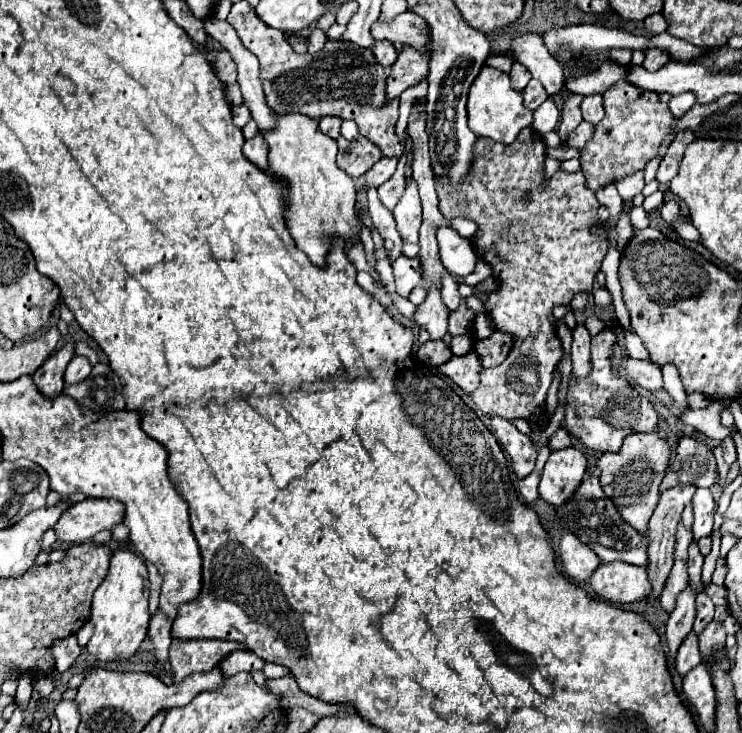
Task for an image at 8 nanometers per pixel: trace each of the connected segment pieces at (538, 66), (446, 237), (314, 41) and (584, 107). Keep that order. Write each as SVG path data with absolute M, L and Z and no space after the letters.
M519 33L511 39L509 47L515 61L523 63L529 73L539 79L547 93L555 95L563 87L563 67L557 59L551 59L539 33Z
M447 225L437 227L437 241L439 241L439 255L447 271L451 271L453 275L461 275L461 277L473 271L477 263L473 247L453 227L447 227Z
M313 29L311 31L311 35L309 35L309 39L307 39L307 47L309 47L309 53L313 55L313 53L317 53L323 45L325 45L325 41L327 41L327 37L325 37L325 33L321 31L321 29Z
M587 95L583 97L583 103L581 103L581 111L583 111L583 119L597 125L605 111L603 111L603 97L601 95Z

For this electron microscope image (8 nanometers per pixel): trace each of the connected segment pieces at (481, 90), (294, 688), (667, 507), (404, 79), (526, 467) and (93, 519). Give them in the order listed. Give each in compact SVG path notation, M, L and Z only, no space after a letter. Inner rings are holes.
M483 65L475 81L471 83L467 99L467 115L469 127L477 137L489 137L505 145L511 143L523 127L531 127L533 123L533 111L523 107L523 95L511 87L509 75L489 65Z
M287 675L287 677L279 677L279 679L267 679L267 687L281 699L281 705L285 709L293 709L293 707L303 707L319 717L327 717L327 715L333 715L337 713L337 707L343 709L347 705L343 703L325 703L321 699L315 699L307 693L303 693L295 681L293 675Z
M691 483L689 485L677 485L673 489L667 489L661 493L661 499L659 499L659 505L657 509L653 511L651 515L651 521L649 521L649 529L647 529L647 557L649 557L649 563L647 563L647 575L649 575L649 583L653 587L653 591L645 597L647 603L651 601L657 601L665 583L667 583L667 577L669 577L669 571L673 567L673 553L675 553L675 539L677 539L677 525L681 523L681 513L685 509L685 505L691 503L693 495L695 495L695 489Z
M403 47L397 61L391 65L391 73L387 77L387 99L393 101L407 87L417 85L427 77L429 71L429 55L415 51L413 47Z
M491 417L491 427L501 449L507 453L515 475L519 479L527 477L533 471L533 465L537 459L537 451L531 439L525 433L521 433L517 427L513 427L511 421L501 417Z
M85 499L63 511L53 531L57 541L85 543L95 533L121 523L123 505L115 499Z

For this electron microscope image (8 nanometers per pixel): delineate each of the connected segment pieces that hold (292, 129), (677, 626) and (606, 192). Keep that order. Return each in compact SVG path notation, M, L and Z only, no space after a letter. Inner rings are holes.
M275 111L273 117L277 125L271 131L259 133L271 149L271 173L289 183L289 199L285 207L287 227L297 247L315 265L325 265L331 235L339 235L343 239L359 239L355 183L345 171L337 167L337 143L319 131L319 119L311 119L307 115L279 115Z
M687 589L679 597L677 609L671 613L667 627L665 627L665 637L667 637L671 661L675 661L675 653L679 649L679 643L683 643L683 639L691 633L693 619L695 619L695 593L691 589Z
M607 185L607 187L601 187L597 191L597 199L599 203L603 203L607 209L609 209L609 219L607 223L611 223L615 219L615 215L619 215L623 211L623 199L621 195L615 191L613 185Z

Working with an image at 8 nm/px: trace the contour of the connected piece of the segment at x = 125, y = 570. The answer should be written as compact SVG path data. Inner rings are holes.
M115 551L111 555L109 573L103 585L99 585L93 595L93 605L89 615L89 623L93 625L93 635L85 649L95 661L125 663L135 655L141 641L145 639L149 625L149 609L147 609L149 591L145 587L143 577L147 577L147 569L141 557L137 557L131 551Z

